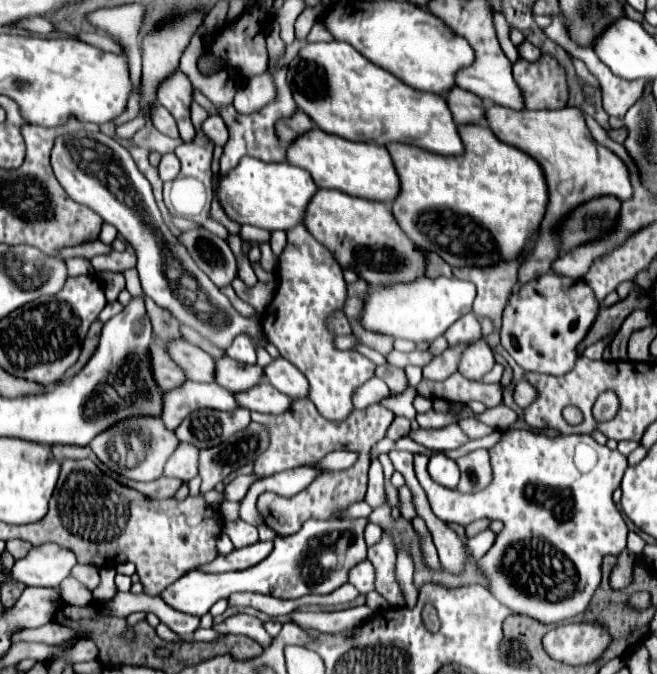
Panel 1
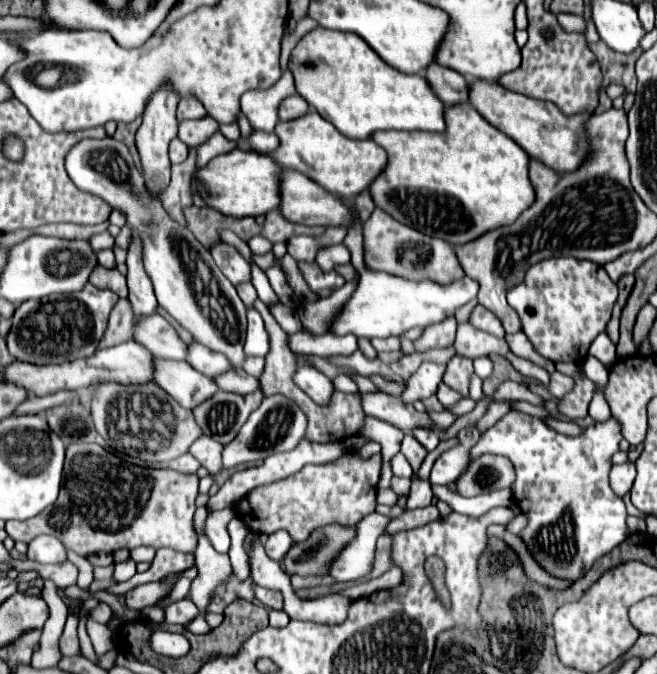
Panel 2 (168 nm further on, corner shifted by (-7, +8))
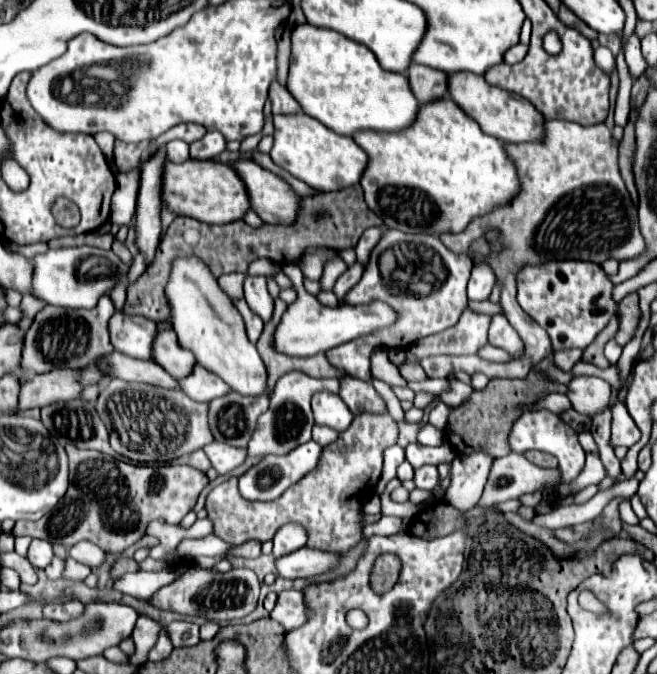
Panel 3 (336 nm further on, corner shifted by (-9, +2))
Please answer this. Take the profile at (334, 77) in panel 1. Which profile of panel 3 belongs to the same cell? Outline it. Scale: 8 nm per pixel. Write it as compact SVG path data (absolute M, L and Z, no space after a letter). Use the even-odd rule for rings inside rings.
M308 22L298 24L292 30L286 88L304 114L344 136L352 136L358 130L404 130L414 122L420 108L420 102L414 98L404 74L386 72L366 46L334 30L318 28Z

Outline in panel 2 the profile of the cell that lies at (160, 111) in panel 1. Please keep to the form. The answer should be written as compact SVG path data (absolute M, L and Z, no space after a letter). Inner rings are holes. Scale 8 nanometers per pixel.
M204 116L198 120L182 120L178 124L178 138L182 142L186 142L188 146L196 148L196 144L200 144L200 140L206 140L216 130L218 130L218 122L210 116Z

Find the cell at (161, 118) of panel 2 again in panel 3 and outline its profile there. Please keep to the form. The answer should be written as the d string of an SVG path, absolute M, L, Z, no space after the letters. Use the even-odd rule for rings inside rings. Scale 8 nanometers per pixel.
M164 150L150 156L142 166L140 178L140 192L138 192L138 206L136 206L136 234L138 246L146 256L146 262L154 260L158 242L160 242L160 210L162 210L162 196L160 196L160 182L162 182L162 164L164 164Z

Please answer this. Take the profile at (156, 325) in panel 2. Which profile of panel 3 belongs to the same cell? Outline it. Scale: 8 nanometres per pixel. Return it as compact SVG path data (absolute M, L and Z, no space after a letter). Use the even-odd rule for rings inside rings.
M116 312L108 322L108 330L112 346L122 354L142 360L150 358L150 342L154 342L154 334L158 332L158 326L152 320Z

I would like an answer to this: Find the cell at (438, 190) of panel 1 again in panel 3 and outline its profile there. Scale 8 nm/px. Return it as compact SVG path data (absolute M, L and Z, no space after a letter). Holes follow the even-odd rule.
M450 96L422 104L418 118L400 132L374 132L362 130L352 136L354 142L368 154L368 164L362 174L360 186L368 208L382 218L382 222L394 230L408 234L434 234L462 232L474 216L490 212L494 206L502 206L516 196L518 176L516 168L504 152L504 142L494 136L486 136L480 126L464 114L464 110L452 102Z

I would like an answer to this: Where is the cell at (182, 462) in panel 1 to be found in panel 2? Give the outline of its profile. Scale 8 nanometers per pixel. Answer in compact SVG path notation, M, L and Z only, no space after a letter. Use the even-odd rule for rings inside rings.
M200 436L188 450L210 474L216 474L220 470L220 456L222 456L222 444L208 438Z

